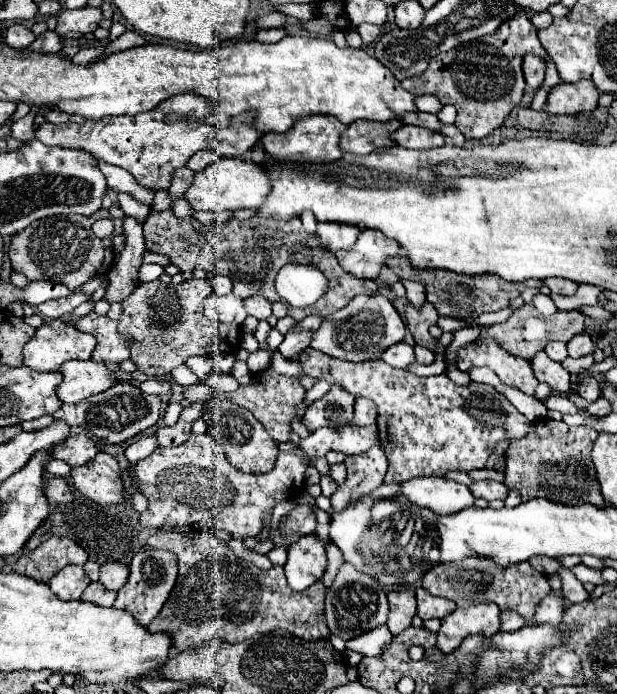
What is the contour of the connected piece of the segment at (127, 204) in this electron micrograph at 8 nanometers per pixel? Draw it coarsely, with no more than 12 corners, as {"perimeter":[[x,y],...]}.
{"perimeter":[[119,193],[119,207],[125,215],[147,219],[151,207],[135,201],[127,193]]}

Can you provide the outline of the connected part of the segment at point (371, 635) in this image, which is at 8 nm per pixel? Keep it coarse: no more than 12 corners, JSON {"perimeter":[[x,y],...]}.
{"perimeter":[[383,625],[347,641],[347,649],[373,657],[393,639]]}

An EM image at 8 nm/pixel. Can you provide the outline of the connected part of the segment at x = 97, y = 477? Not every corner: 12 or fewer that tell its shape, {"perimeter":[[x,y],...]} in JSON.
{"perimeter":[[109,453],[71,469],[75,489],[123,505],[119,461]]}

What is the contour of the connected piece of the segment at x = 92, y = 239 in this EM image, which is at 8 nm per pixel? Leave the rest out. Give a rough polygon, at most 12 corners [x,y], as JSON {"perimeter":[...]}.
{"perimeter":[[91,217],[31,223],[9,247],[13,271],[71,291],[113,267],[109,239]]}

